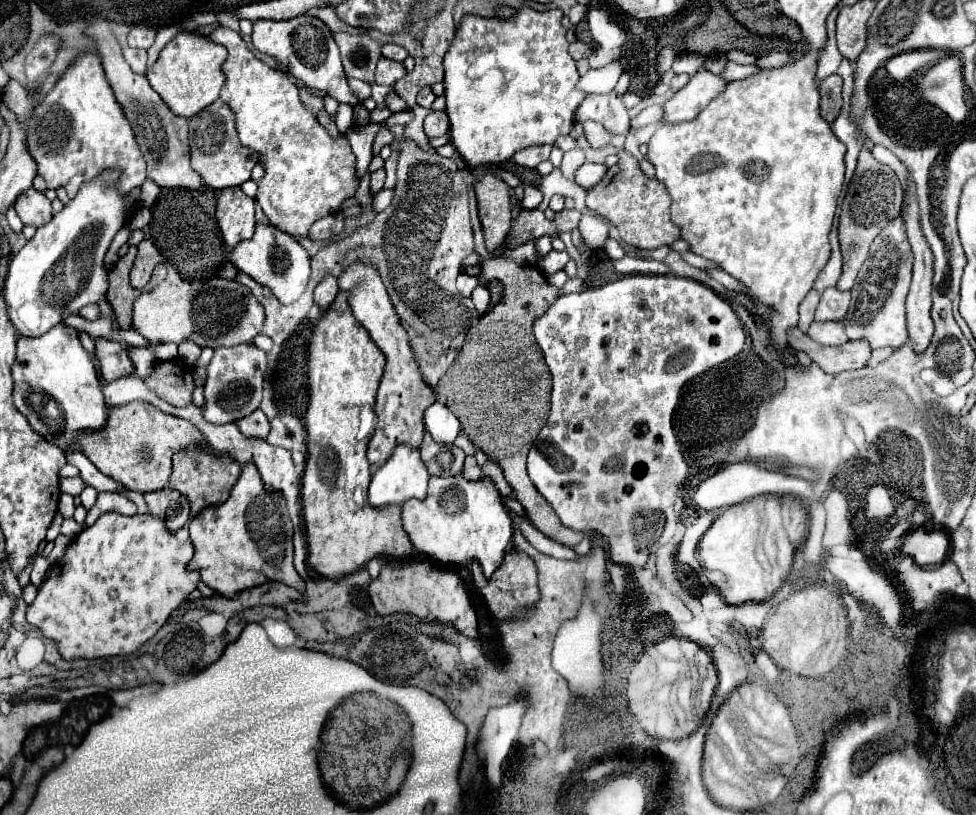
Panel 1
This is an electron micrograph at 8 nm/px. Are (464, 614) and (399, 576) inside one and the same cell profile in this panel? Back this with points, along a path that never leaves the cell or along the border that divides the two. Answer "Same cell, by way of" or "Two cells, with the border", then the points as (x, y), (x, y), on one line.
Same cell, by way of (461, 612), (442, 612)

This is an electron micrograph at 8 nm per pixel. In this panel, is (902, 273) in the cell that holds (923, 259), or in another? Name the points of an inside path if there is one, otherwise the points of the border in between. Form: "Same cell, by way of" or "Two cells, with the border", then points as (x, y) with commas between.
Two cells, with the border (904, 224), (905, 232), (907, 233), (907, 238), (910, 242), (911, 250), (914, 256), (911, 287), (906, 299), (909, 338)

